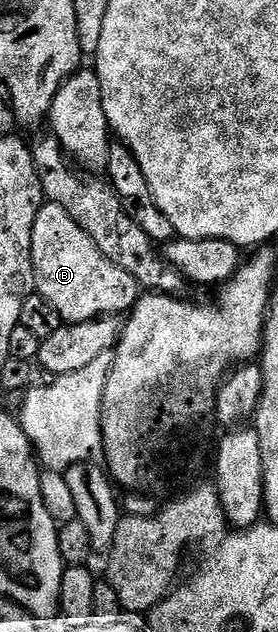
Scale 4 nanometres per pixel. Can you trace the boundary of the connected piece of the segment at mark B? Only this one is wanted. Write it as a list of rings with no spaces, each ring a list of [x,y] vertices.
[[[43,203],[38,208],[36,223],[32,227],[32,263],[37,296],[52,303],[52,307],[56,307],[56,311],[62,316],[63,322],[71,325],[91,321],[97,317],[129,314],[140,296],[138,280],[128,271],[116,267],[112,259],[105,257],[100,247],[96,247],[96,243],[92,243],[88,235],[84,235],[76,219],[72,219],[72,215],[68,215],[68,211],[64,211],[64,207],[59,205]]]

